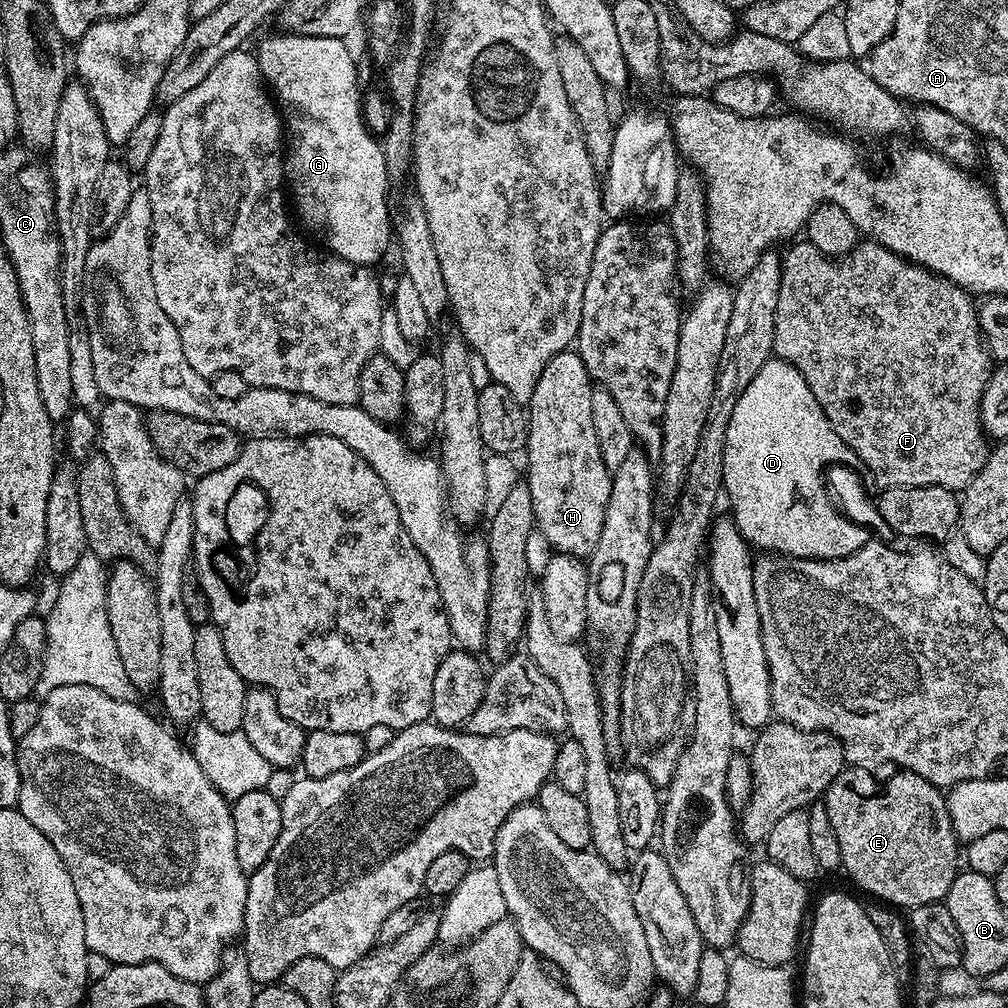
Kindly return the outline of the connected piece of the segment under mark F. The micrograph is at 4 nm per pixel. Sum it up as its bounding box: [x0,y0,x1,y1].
[773,242,994,490]

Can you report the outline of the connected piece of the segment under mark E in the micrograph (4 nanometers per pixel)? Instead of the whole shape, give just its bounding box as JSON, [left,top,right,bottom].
[822,766,962,910]

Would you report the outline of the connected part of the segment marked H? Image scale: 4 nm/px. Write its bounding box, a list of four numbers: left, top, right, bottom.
[526,350,612,558]

